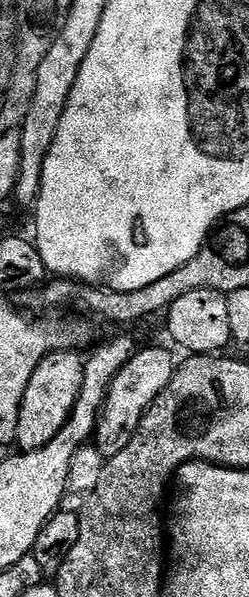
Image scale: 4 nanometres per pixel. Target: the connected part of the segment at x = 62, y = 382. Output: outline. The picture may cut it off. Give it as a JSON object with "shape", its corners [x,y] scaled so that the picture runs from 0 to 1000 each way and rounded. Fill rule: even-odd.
{"shape":[[[217,588],[124,625],[124,638],[108,638],[108,658],[92,658],[92,672],[76,685],[76,712],[68,714],[64,747],[84,755],[173,752],[225,729],[261,717],[261,707],[293,688],[301,672],[317,665],[317,652],[333,652],[333,618],[341,601],[305,588]]]}

